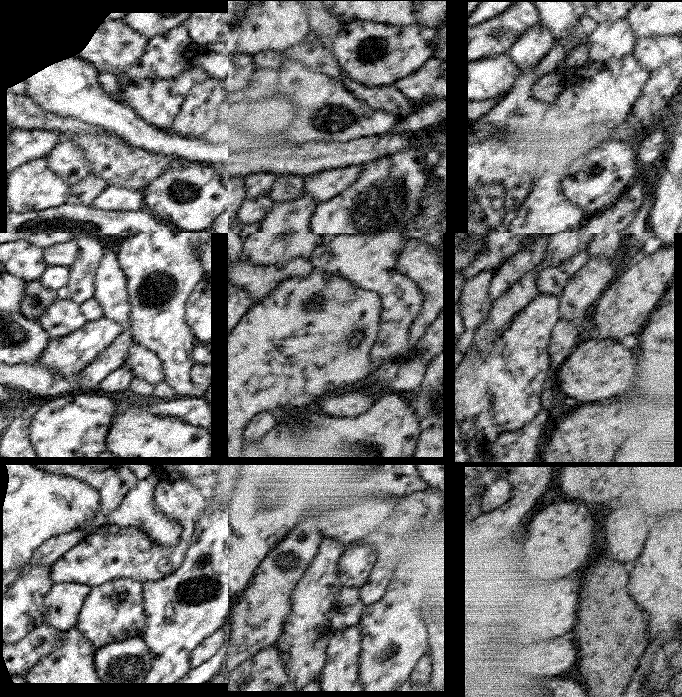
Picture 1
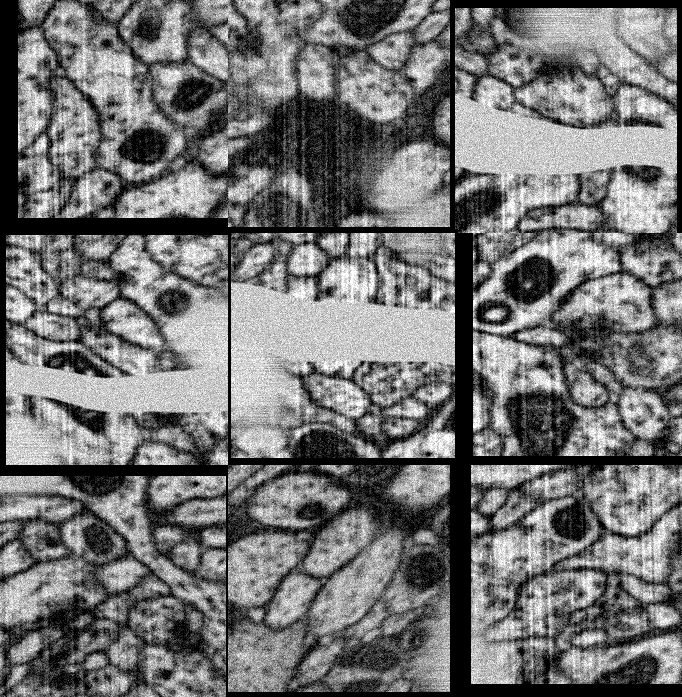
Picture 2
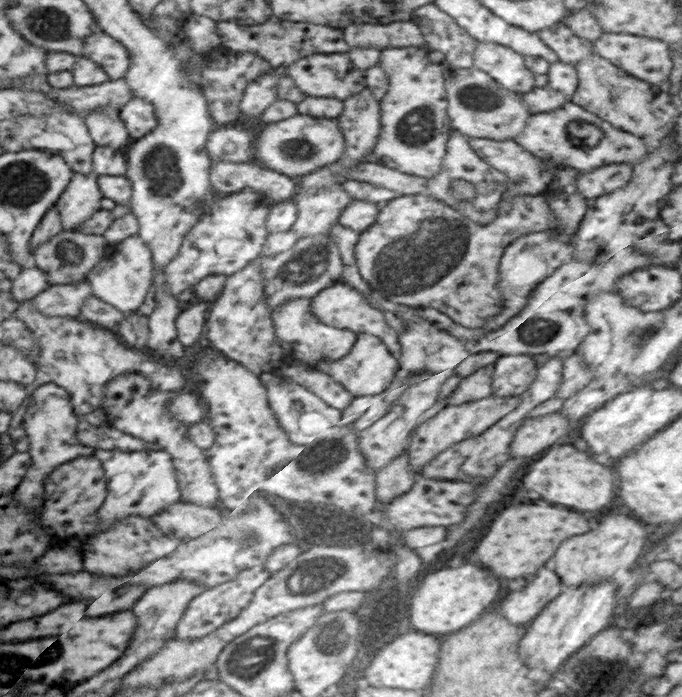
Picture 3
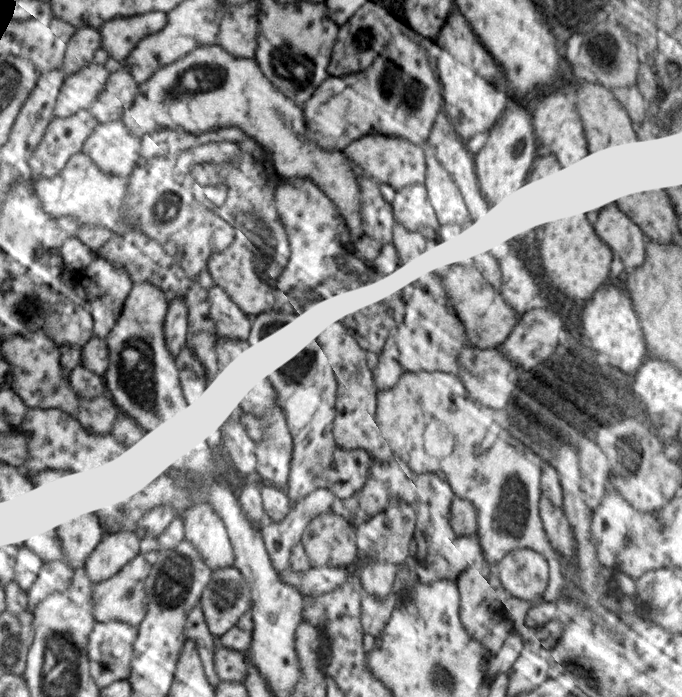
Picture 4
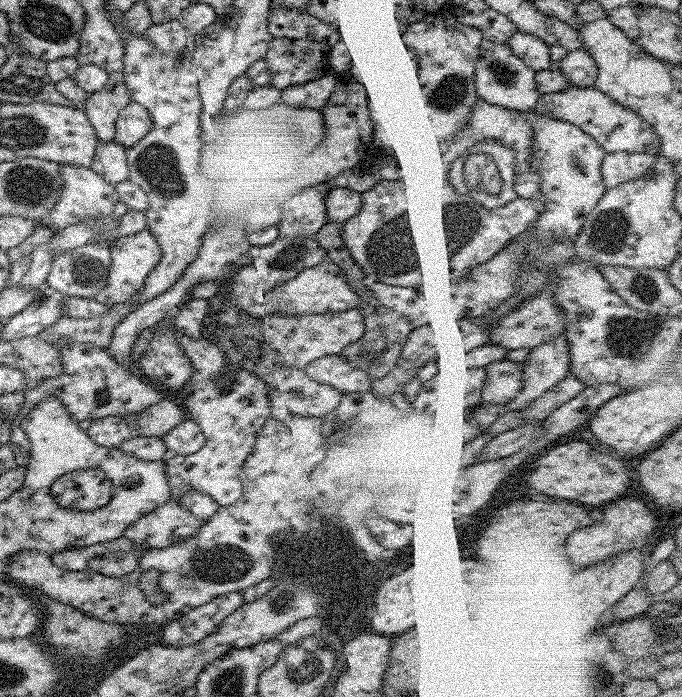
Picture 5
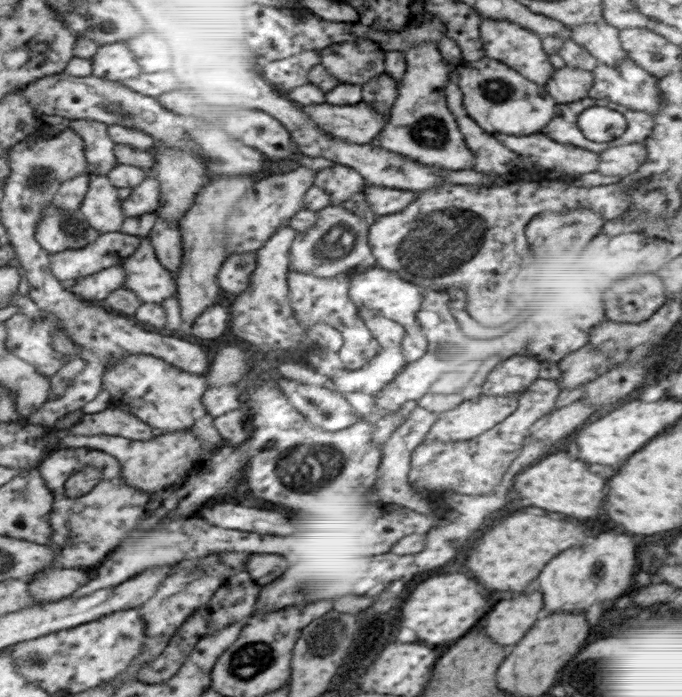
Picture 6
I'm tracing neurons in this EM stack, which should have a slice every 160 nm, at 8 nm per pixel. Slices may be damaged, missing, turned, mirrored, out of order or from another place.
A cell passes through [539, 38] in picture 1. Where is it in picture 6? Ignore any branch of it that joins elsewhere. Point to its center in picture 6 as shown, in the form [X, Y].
[620, 161]

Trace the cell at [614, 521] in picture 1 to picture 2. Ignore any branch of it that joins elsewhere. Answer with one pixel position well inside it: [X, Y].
[292, 600]

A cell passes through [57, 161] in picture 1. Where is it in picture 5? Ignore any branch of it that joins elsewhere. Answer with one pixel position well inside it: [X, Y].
[99, 44]

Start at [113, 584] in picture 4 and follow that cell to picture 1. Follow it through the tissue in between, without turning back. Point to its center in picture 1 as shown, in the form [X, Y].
[64, 317]

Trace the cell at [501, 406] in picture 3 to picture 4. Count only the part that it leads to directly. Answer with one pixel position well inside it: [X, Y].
[487, 317]

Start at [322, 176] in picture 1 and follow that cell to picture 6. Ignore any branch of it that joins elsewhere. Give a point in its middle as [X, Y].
[383, 201]

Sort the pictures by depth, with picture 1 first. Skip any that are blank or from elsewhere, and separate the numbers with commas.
1, 6, 3, 5, 4, 2

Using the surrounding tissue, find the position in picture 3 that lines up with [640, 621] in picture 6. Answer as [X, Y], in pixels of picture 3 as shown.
[654, 611]

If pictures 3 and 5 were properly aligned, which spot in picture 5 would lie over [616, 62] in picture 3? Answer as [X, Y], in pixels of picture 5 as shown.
[634, 39]

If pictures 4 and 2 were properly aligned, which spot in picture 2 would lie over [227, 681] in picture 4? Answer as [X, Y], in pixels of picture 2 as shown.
[10, 544]

